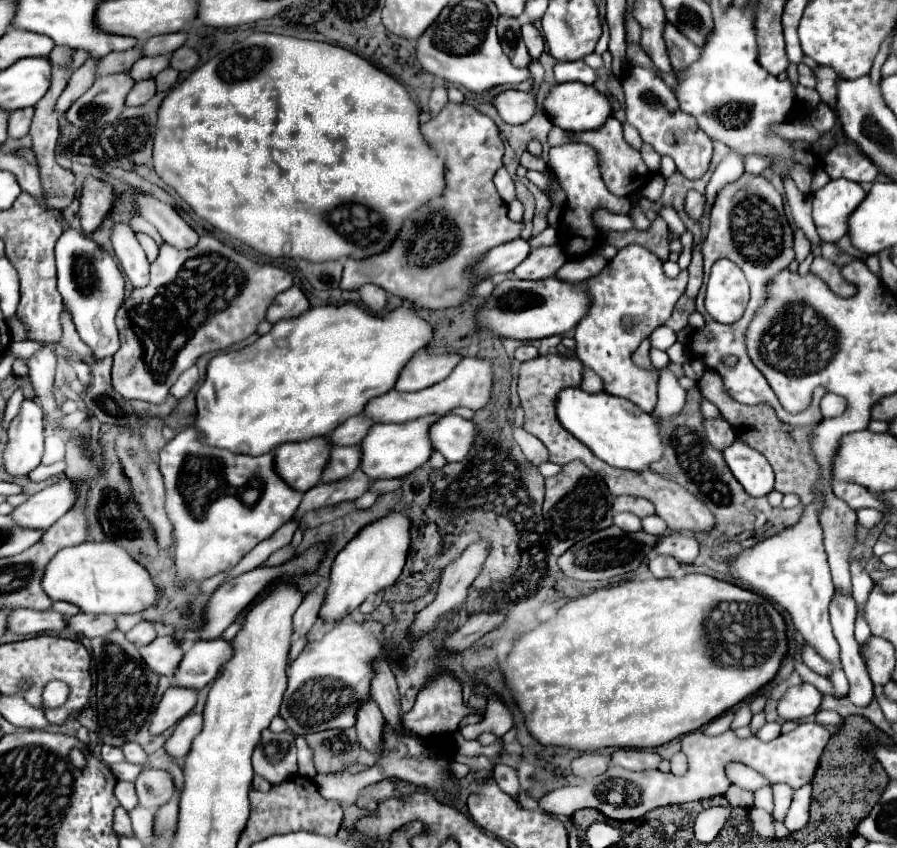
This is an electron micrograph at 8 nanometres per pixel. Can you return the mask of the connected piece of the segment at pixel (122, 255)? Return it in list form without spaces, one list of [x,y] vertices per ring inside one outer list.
[[[118,224],[112,232],[112,246],[122,264],[126,278],[132,282],[134,288],[144,288],[150,282],[150,262],[136,240],[136,234],[126,226]]]

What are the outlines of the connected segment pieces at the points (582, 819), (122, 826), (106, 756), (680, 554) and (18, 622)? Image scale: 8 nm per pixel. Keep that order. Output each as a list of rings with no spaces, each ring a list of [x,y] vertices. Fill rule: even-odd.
[[[578,810],[574,814],[574,822],[580,826],[580,830],[584,832],[588,826],[592,826],[594,822],[610,822],[602,812],[598,810]]]
[[[116,810],[114,812],[114,830],[132,830],[130,816],[128,816],[126,810]]]
[[[104,744],[104,746],[102,746],[102,760],[104,760],[108,766],[112,766],[112,764],[116,764],[116,762],[122,762],[122,760],[124,760],[124,754],[122,754],[120,748]]]
[[[668,534],[662,538],[656,554],[670,554],[674,556],[680,564],[692,564],[698,558],[700,544],[694,536],[686,534]]]
[[[28,608],[12,610],[6,622],[6,632],[22,636],[38,636],[44,632],[60,632],[66,628],[66,618],[54,610],[36,612]]]

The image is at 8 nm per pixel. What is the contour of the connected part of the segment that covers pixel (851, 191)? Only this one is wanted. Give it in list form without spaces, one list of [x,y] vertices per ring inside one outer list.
[[[838,178],[830,180],[812,198],[812,218],[816,230],[824,242],[838,242],[846,234],[846,220],[864,200],[866,192],[858,182]]]

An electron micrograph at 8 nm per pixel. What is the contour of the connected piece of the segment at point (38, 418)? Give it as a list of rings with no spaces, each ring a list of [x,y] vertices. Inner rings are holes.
[[[24,400],[20,414],[8,428],[8,444],[4,450],[4,470],[10,476],[30,474],[44,452],[44,412],[32,400]]]

